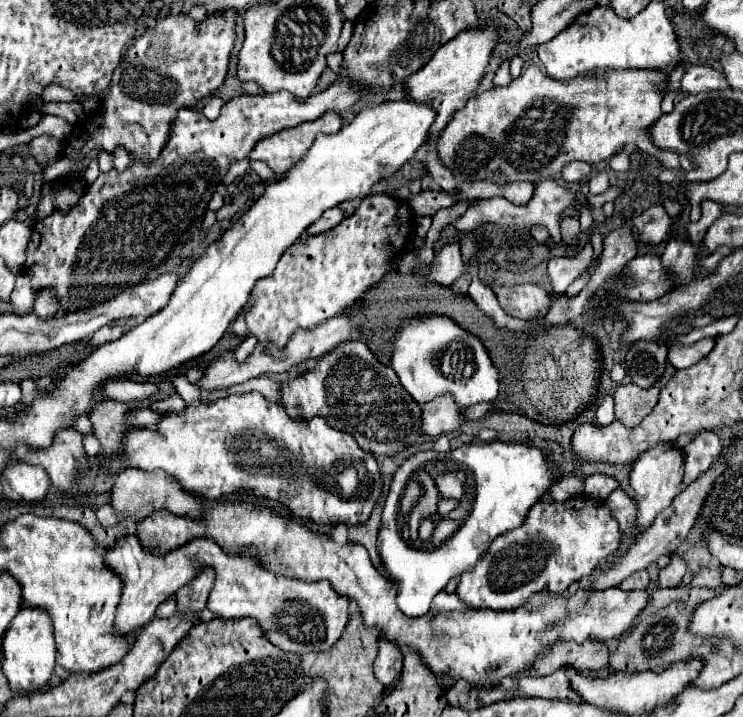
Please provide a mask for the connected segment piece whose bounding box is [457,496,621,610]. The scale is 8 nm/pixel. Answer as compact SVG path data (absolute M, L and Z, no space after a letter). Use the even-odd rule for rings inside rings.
M575 496L565 502L537 502L519 528L497 536L491 542L489 552L485 552L473 568L461 574L457 596L469 606L505 610L521 606L531 594L537 594L545 588L551 594L563 594L573 582L589 576L619 548L621 530L603 500L587 498L589 496Z

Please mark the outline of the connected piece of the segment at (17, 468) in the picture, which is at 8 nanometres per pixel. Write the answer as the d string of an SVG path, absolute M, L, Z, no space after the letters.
M13 462L1 472L1 484L9 500L43 500L49 490L49 474L41 466Z

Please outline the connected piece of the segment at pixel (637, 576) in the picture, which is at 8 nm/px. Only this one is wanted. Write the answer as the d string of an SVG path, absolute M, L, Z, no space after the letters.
M639 570L639 572L635 572L633 576L629 576L627 580L623 580L619 588L621 588L621 590L645 590L647 584L649 584L649 574L647 574L647 570Z

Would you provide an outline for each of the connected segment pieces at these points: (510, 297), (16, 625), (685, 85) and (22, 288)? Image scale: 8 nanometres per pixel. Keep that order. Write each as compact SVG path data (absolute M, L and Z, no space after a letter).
M521 284L521 286L495 286L493 288L501 308L505 314L513 318L529 318L535 312L545 313L551 306L547 290L535 284Z
M23 608L11 622L3 636L3 674L9 680L11 690L45 690L55 668L55 640L53 622L45 610Z
M689 66L679 82L679 92L697 94L707 90L719 90L727 86L727 78L723 72L711 68L711 66Z
M19 274L15 290L11 294L13 312L33 310L33 302L35 302L35 292L33 292L33 286L31 286L31 278L27 274Z

